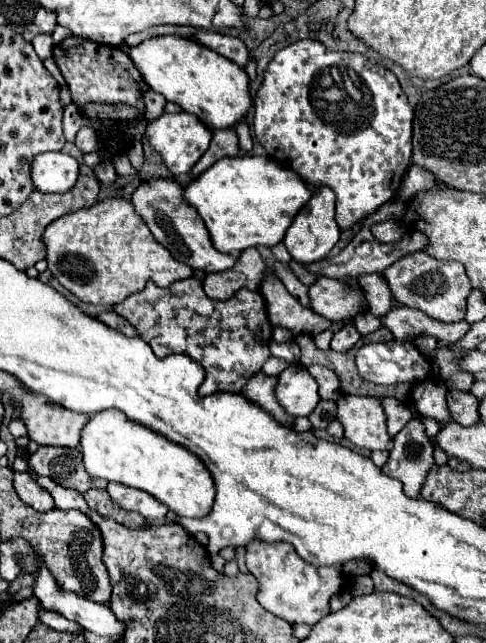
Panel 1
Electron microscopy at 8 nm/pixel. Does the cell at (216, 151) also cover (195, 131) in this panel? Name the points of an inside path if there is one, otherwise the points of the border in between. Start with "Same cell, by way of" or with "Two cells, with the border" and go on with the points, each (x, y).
Two cells, with the border (189, 172), (199, 162), (199, 159), (202, 159), (202, 156), (206, 154), (211, 139), (213, 138), (213, 131)

